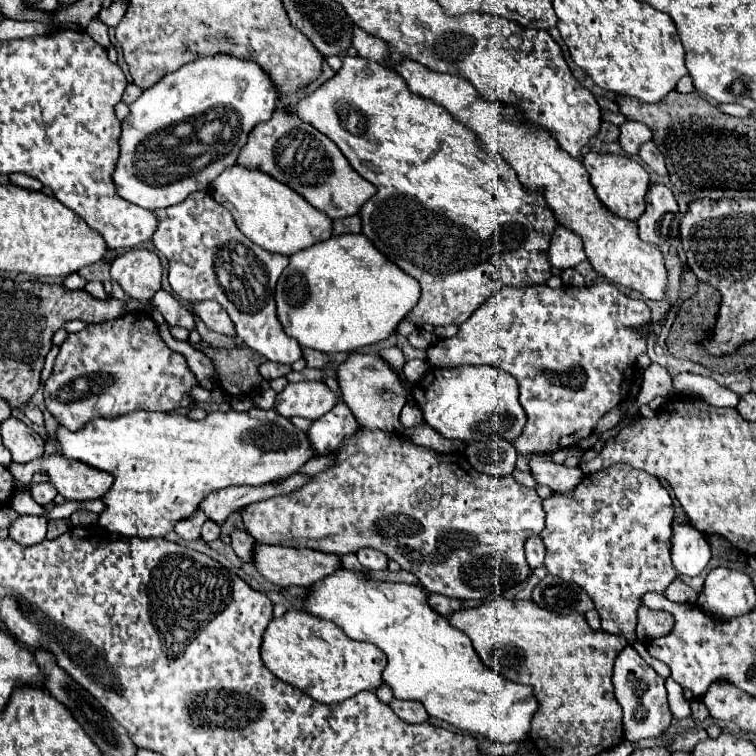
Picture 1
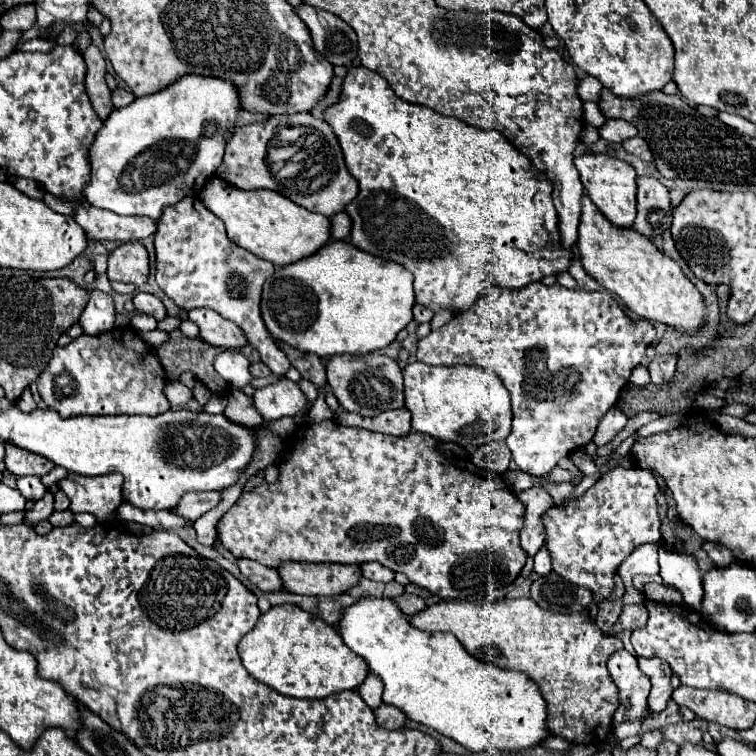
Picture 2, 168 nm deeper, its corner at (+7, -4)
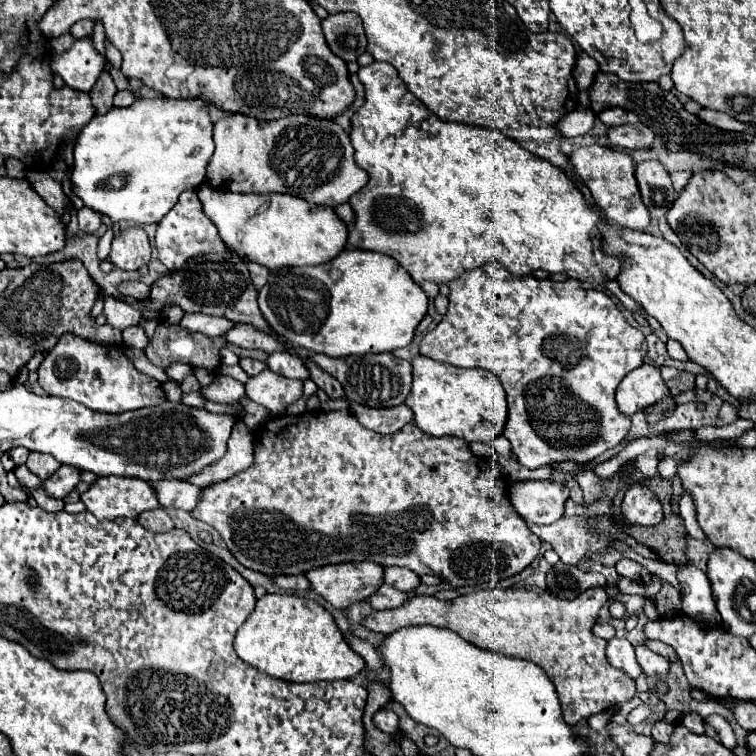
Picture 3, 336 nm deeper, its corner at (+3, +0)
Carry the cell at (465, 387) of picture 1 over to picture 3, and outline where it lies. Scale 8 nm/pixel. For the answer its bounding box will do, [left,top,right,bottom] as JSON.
[406,355,506,441]

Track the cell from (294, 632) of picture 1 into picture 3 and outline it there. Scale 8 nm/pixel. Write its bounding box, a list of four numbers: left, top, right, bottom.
[234,593,366,683]

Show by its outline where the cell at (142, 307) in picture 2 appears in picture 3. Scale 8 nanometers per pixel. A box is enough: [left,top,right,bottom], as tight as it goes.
[118,281,150,301]

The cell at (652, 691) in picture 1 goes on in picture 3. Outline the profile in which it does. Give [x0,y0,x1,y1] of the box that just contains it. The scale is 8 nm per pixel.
[606,637,642,679]

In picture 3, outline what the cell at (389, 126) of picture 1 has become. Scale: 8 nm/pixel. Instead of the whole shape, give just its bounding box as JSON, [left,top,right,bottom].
[348,61,622,285]

